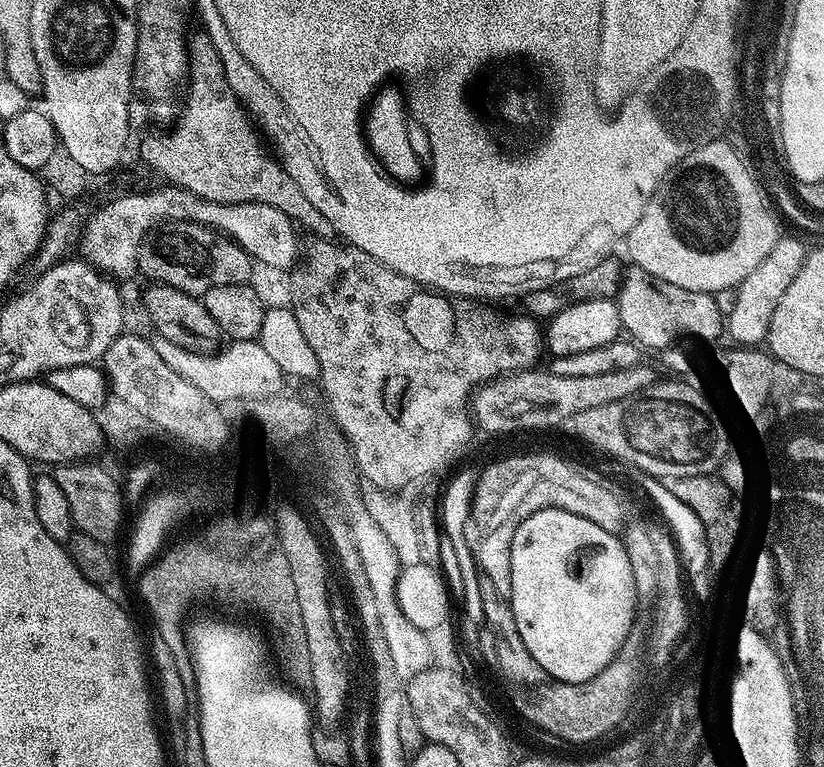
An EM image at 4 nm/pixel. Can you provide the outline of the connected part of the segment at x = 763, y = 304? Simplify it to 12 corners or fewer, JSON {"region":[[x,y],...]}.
{"region":[[774,242],[770,254],[734,289],[729,337],[754,346],[805,252]]}

